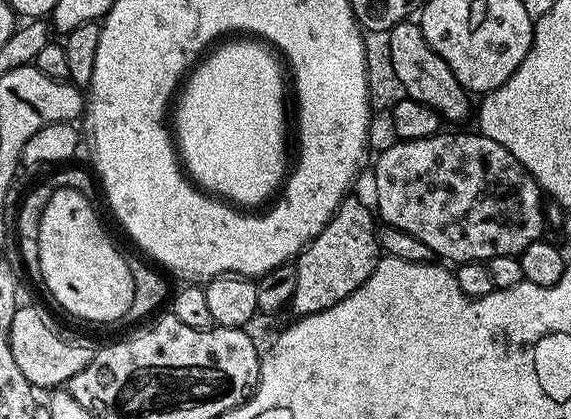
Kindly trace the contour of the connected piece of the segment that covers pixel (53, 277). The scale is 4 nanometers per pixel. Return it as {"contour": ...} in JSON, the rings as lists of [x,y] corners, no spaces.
{"contour":[[[68,187],[52,190],[49,205],[41,213],[41,283],[69,314],[91,323],[111,323],[114,319],[122,320],[129,305],[133,305],[135,282],[129,259],[111,244],[94,205],[87,198],[84,192]]]}

